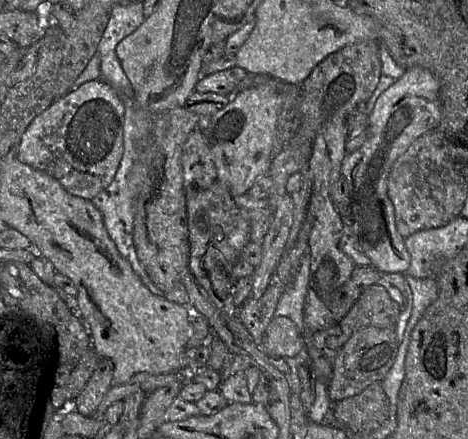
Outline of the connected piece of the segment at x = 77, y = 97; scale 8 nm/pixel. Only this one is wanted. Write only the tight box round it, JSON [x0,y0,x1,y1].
[16,78,124,201]

